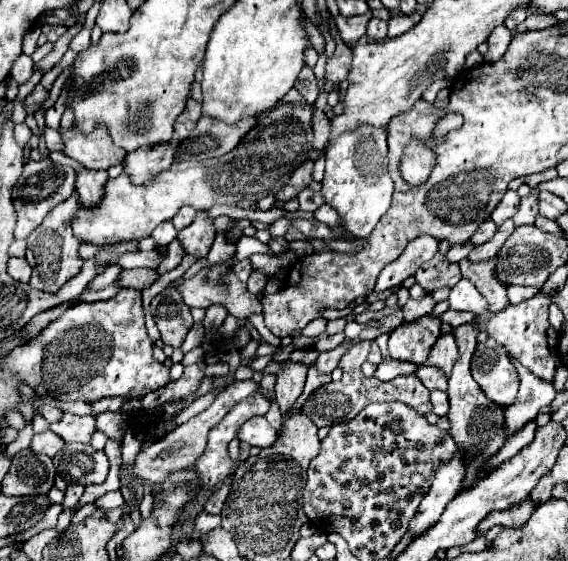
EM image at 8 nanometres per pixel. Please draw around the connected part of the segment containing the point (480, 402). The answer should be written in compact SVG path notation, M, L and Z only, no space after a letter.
M460 325L454 329L454 335L458 341L460 355L458 355L458 361L452 369L452 375L448 379L448 397L450 397L450 411L448 411L450 429L448 429L448 435L456 441L460 453L464 455L464 467L466 467L464 489L466 489L476 481L476 475L488 465L488 461L510 439L510 433L504 429L504 409L498 407L496 403L492 403L484 395L484 391L478 387L478 383L472 379L472 373L470 373L470 357L472 357L474 347L476 347L478 329L472 325Z

